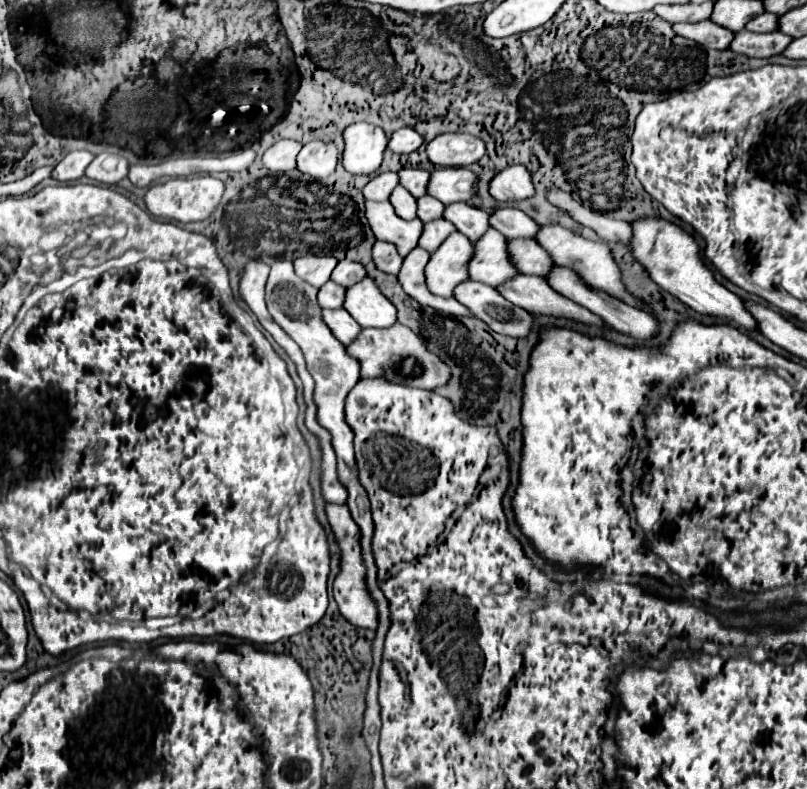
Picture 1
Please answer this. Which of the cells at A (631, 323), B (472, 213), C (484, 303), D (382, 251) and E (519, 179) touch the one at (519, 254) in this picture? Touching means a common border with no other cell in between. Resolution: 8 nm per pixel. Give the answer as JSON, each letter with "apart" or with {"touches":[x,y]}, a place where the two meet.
{"A":{"touches":[550,270]},"B":"apart","C":"apart","D":"apart","E":"apart"}

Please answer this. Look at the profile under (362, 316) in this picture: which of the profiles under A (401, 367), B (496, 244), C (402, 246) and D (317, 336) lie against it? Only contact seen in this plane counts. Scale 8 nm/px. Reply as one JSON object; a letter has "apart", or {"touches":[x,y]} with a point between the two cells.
{"A":{"touches":[378,327]},"B":"apart","C":"apart","D":"apart"}

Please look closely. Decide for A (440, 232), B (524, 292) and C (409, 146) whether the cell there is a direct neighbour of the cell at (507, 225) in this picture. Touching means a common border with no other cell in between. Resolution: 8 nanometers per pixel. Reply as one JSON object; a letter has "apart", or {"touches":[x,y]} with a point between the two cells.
{"A":"apart","B":"apart","C":"apart"}

